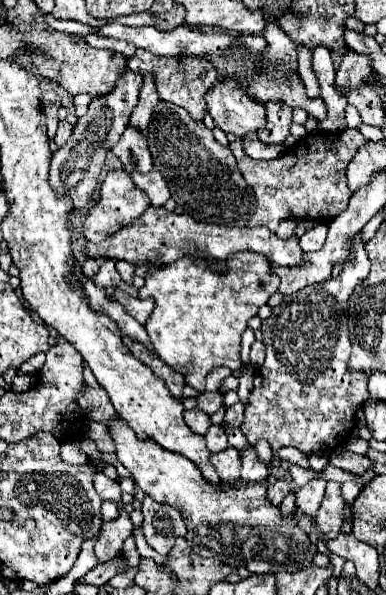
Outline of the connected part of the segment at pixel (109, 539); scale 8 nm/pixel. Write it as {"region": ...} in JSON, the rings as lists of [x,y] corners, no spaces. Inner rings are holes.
{"region":[[[120,511],[118,519],[114,519],[112,523],[102,525],[102,533],[100,533],[100,537],[96,541],[96,549],[94,549],[100,563],[106,563],[122,553],[122,545],[130,537],[132,527],[134,525],[126,511]]]}

